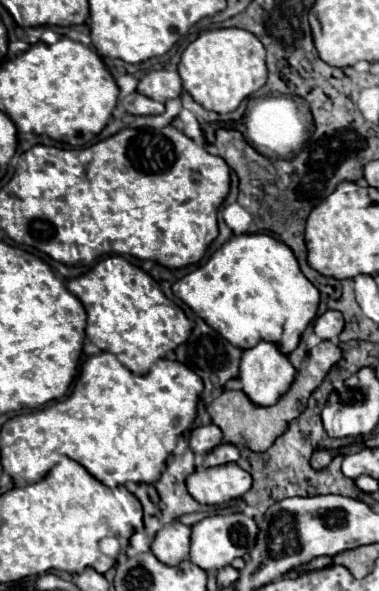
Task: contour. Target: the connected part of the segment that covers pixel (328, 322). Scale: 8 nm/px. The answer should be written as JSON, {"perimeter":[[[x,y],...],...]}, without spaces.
{"perimeter":[[[326,311],[322,317],[316,319],[314,323],[314,333],[322,339],[322,341],[330,341],[336,339],[344,329],[344,319],[340,311]]]}

